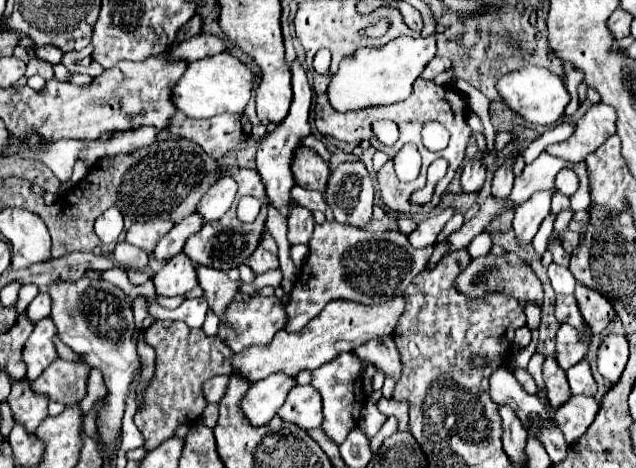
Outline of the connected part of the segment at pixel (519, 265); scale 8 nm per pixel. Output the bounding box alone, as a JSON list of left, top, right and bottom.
[454,253,542,305]

